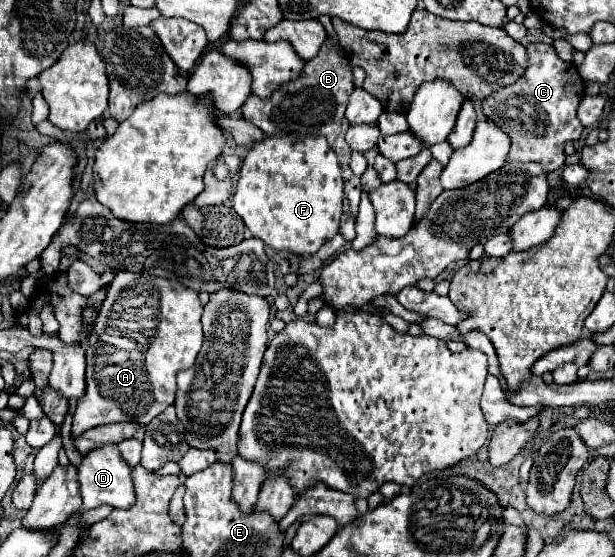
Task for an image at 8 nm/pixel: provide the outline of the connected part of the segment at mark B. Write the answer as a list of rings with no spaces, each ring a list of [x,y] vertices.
[[[325,40],[319,54],[307,60],[299,80],[293,80],[291,84],[283,84],[281,88],[277,88],[277,92],[273,92],[269,100],[261,100],[259,96],[251,94],[247,102],[241,106],[241,114],[247,122],[261,128],[267,136],[285,136],[285,134],[297,138],[323,136],[337,152],[339,160],[343,160],[343,168],[349,168],[347,160],[351,156],[351,150],[345,144],[345,132],[349,124],[343,112],[353,90],[355,90],[353,74],[347,58],[337,46],[331,44],[331,40]]]

